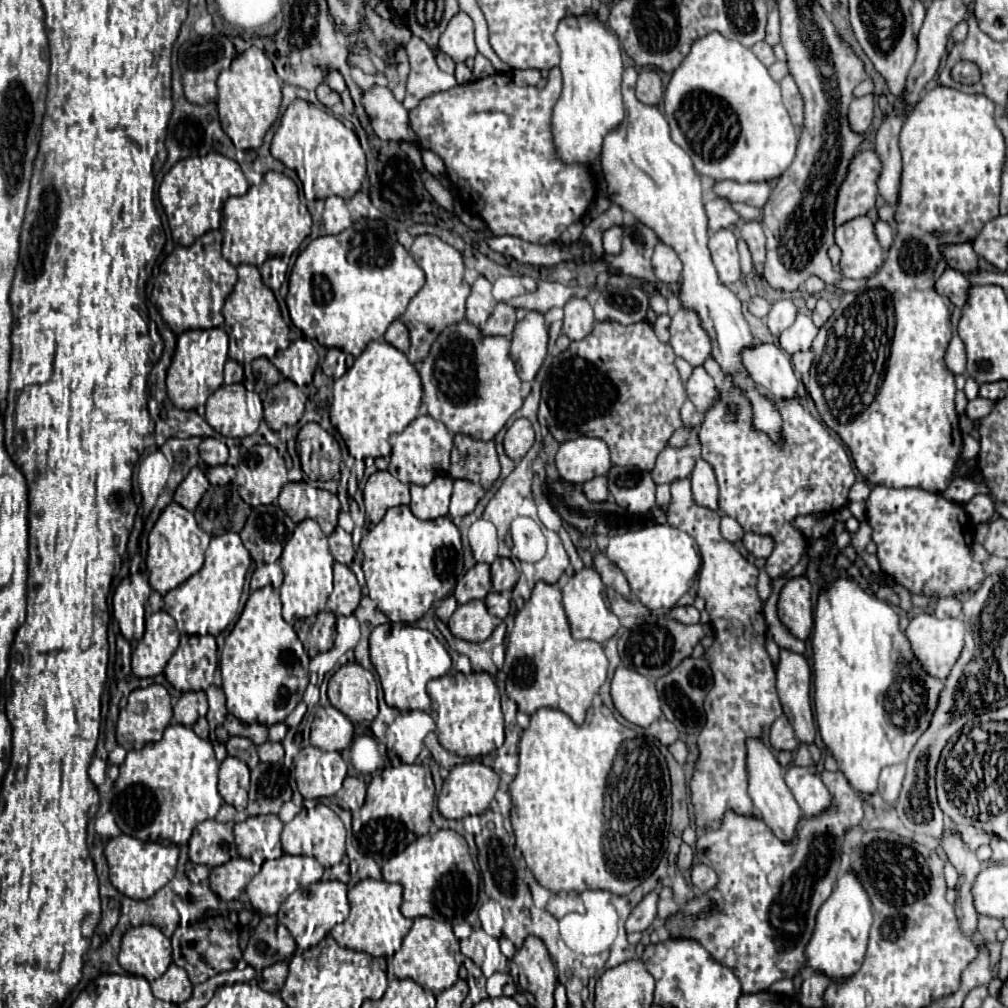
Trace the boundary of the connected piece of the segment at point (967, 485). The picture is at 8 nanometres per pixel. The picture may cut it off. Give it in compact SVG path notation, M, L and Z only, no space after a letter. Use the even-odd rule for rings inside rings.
M955 477L955 479L951 481L951 485L947 487L947 491L945 491L945 497L947 497L949 501L953 501L953 503L965 505L973 495L979 495L979 493L991 495L989 487L987 487L983 481L977 483L977 481L973 481L973 479Z

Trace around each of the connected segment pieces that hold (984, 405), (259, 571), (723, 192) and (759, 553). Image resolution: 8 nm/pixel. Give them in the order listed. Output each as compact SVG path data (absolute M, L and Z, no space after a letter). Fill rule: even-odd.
M977 397L977 399L969 401L965 415L967 415L971 421L979 421L979 419L987 417L987 415L993 411L993 407L995 407L995 403L993 403L991 399L983 399L983 397Z
M279 559L267 565L256 565L250 581L253 593L249 595L233 631L225 639L221 653L221 677L227 709L243 723L261 723L267 727L281 723L303 699L309 683L309 655L297 639L293 625L283 621L279 593L271 587L280 587L283 579ZM274 566L276 574L273 573Z
M721 181L713 185L713 191L719 197L725 197L733 203L747 203L751 207L763 209L769 195L771 195L771 183L759 181L759 183L735 183L735 181Z
M749 531L743 537L743 545L755 557L769 557L773 547L775 547L775 541L773 541L771 535L761 535L761 533L751 533Z

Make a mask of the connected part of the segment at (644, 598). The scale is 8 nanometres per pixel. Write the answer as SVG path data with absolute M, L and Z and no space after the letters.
M668 524L644 525L639 531L627 531L623 535L615 535L615 537L611 537L605 553L625 573L629 587L631 587L631 593L645 607L649 607L653 611L675 607L679 597L685 595L691 589L691 585L695 583L695 577L697 577L699 567L701 567L701 555L695 547L695 539Z

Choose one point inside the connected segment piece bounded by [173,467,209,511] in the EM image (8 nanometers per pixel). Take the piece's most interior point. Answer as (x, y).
(189, 493)

